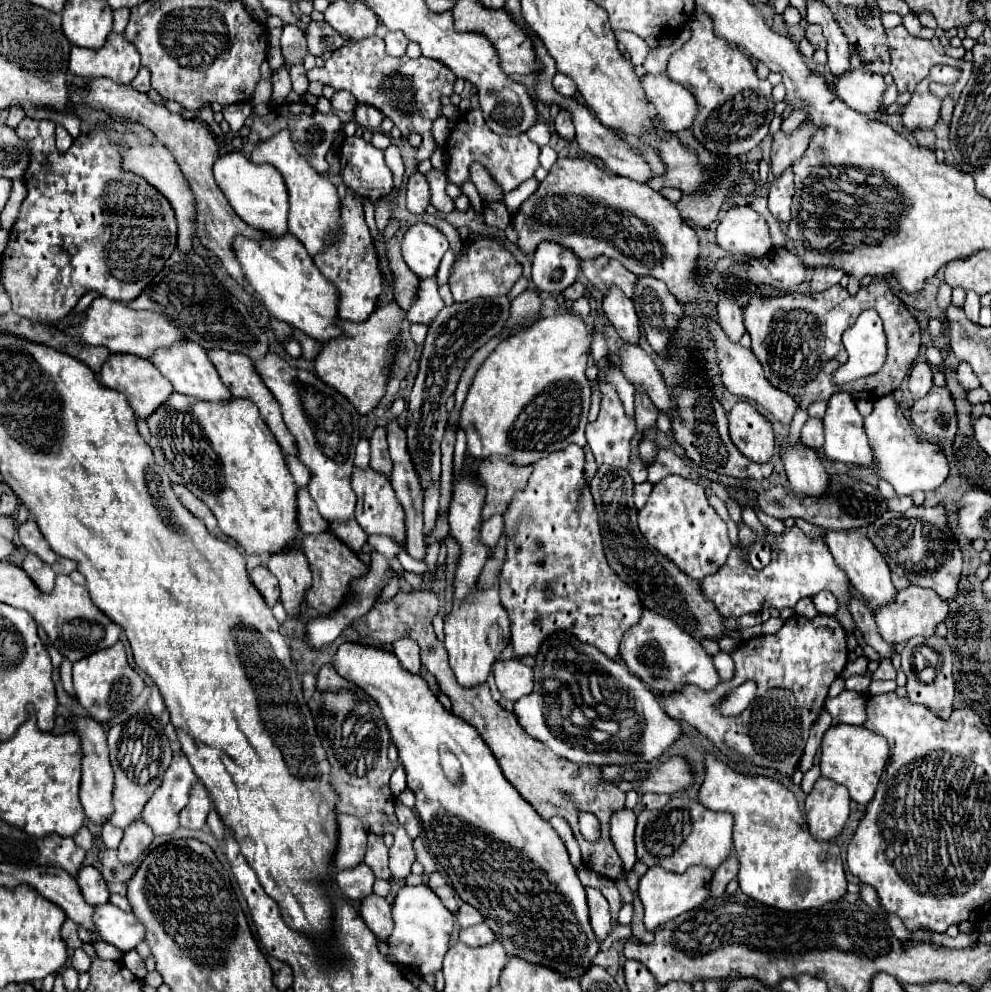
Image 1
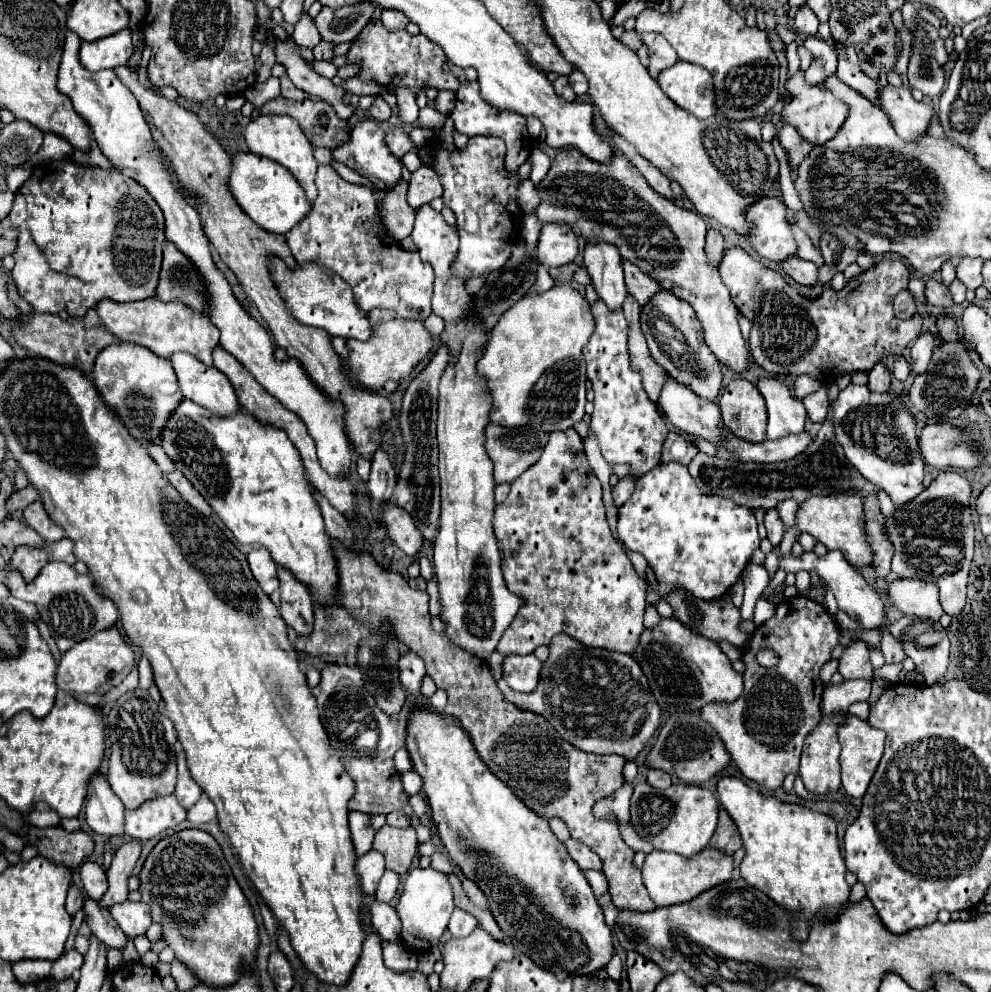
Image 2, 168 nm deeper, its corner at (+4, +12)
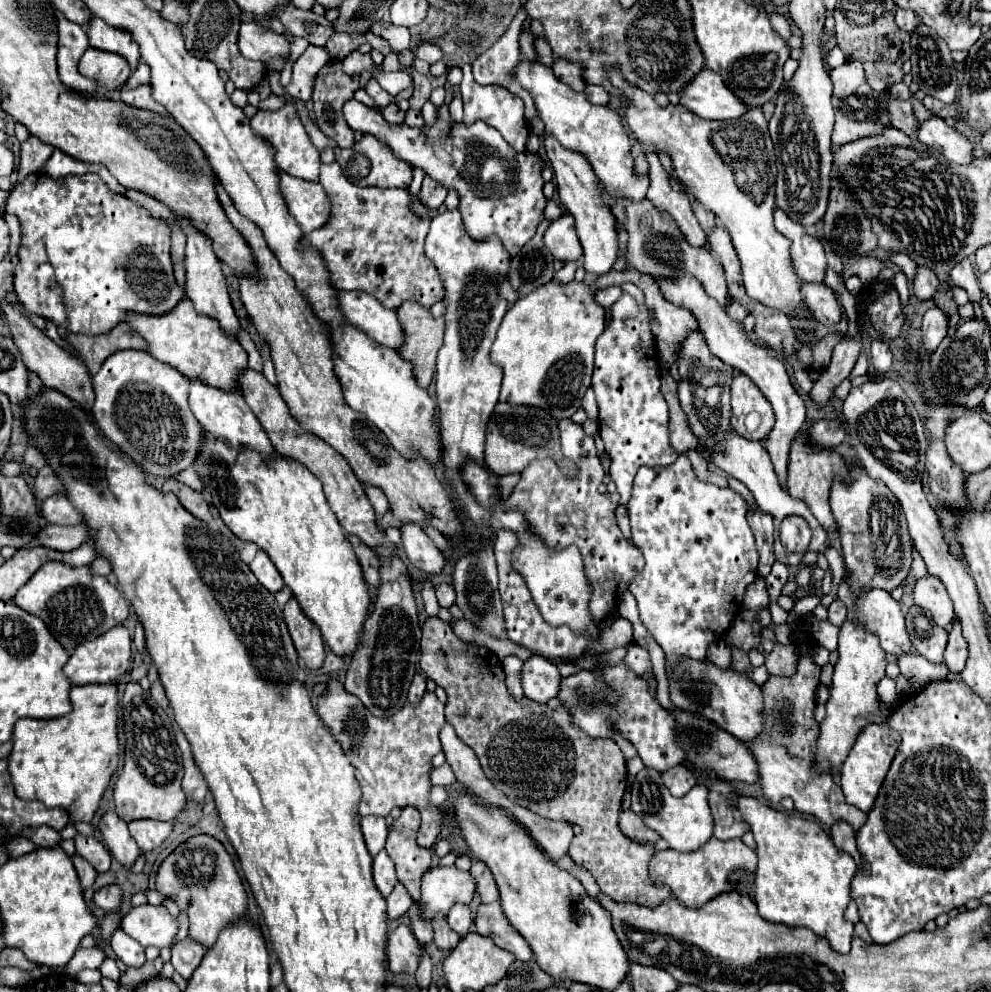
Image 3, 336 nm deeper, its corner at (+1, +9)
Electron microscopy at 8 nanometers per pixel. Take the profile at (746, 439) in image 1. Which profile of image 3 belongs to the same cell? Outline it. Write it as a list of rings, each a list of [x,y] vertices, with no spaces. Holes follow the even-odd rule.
[[[737,375],[731,383],[731,407],[733,407],[733,417],[731,417],[731,427],[733,431],[737,431],[739,435],[751,439],[751,441],[763,441],[769,435],[775,423],[773,409],[761,395],[761,391],[757,391],[757,387],[753,387],[753,383],[749,383],[749,377],[745,375]],[[757,411],[761,415],[761,425],[757,427],[755,433],[747,433],[745,431],[745,417]]]

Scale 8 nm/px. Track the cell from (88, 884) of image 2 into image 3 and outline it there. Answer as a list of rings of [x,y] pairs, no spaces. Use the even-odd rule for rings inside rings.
[[[107,885],[101,887],[99,891],[95,891],[93,901],[97,907],[101,907],[103,911],[113,911],[121,905],[121,889],[117,885]]]

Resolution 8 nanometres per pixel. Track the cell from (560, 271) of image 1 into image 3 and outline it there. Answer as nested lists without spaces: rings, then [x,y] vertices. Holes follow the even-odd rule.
[[[563,215],[557,221],[553,221],[545,231],[543,241],[545,241],[545,247],[551,251],[551,255],[563,263],[577,261],[583,255],[581,243],[575,233],[573,215]]]

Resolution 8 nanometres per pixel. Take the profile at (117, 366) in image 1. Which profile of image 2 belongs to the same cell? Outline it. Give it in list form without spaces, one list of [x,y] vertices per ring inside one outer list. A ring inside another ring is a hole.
[[[130,342],[112,344],[110,348],[104,348],[102,354],[98,354],[92,382],[104,404],[118,414],[120,422],[136,440],[158,442],[162,428],[184,398],[170,360],[154,356],[150,350]]]

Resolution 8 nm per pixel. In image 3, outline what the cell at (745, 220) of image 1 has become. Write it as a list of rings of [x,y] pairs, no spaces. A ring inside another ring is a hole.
[[[775,209],[775,229],[793,241],[791,263],[801,281],[823,281],[827,259],[819,239],[805,233],[799,223],[793,223],[785,211]]]

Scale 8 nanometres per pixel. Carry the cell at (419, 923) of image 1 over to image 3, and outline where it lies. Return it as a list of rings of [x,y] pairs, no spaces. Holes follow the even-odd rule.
[[[433,867],[421,879],[421,899],[415,903],[425,921],[435,915],[447,915],[449,909],[461,901],[469,903],[475,893],[475,883],[469,871],[457,867]]]

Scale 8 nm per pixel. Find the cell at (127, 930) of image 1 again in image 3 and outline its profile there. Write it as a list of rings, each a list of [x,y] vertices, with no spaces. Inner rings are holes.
[[[147,903],[133,907],[127,913],[121,921],[121,929],[143,947],[169,947],[177,935],[177,921],[163,905],[155,907]]]

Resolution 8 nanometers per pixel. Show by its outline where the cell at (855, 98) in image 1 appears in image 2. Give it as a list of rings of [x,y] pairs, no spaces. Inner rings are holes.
[[[894,86],[880,90],[880,108],[892,120],[896,134],[904,140],[920,140],[926,136],[936,114],[932,104],[916,102],[908,88]]]

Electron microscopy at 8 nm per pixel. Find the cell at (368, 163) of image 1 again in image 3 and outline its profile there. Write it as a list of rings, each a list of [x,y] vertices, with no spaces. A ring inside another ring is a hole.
[[[363,135],[363,139],[357,141],[351,149],[335,147],[333,151],[335,151],[335,159],[341,165],[345,177],[359,187],[377,185],[381,189],[407,189],[411,183],[411,165],[401,159],[395,159],[393,153],[389,151],[389,147],[385,147],[373,135]],[[355,153],[365,155],[371,161],[369,175],[363,179],[355,179],[347,171],[347,163]]]

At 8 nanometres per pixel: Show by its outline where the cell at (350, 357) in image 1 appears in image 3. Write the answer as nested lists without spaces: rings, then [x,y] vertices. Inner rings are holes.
[[[405,301],[405,315],[399,317],[405,333],[405,345],[395,349],[405,361],[413,365],[413,375],[419,387],[427,389],[435,373],[437,351],[443,343],[443,317],[435,319],[419,303]]]

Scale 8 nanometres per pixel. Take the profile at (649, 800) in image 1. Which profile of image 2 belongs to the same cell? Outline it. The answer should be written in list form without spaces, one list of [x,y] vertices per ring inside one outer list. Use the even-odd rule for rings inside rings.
[[[654,768],[654,770],[648,772],[648,782],[650,782],[650,786],[654,786],[658,790],[666,790],[674,782],[674,778],[668,772]]]

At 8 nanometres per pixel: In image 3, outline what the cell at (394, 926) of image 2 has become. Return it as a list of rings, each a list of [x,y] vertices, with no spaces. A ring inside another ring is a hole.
[[[399,925],[389,933],[387,941],[389,969],[393,973],[415,973],[419,963],[419,943],[407,925]]]

